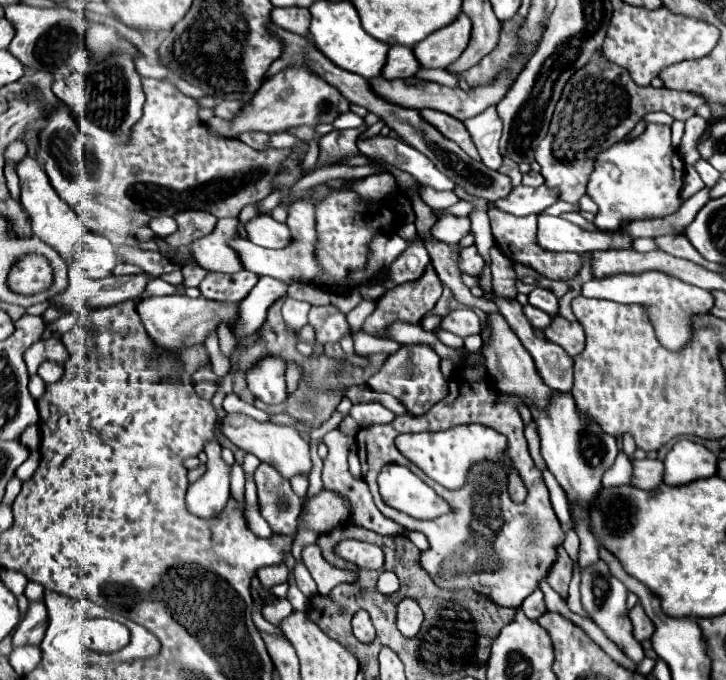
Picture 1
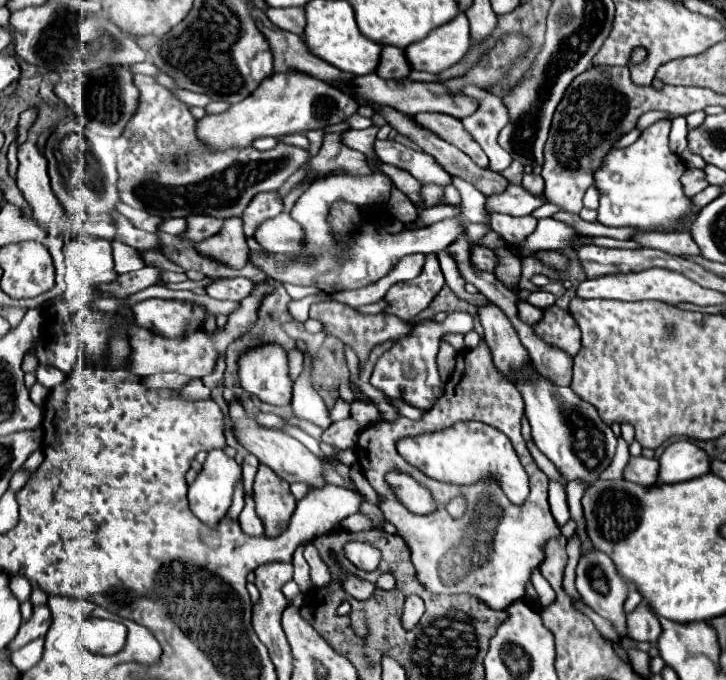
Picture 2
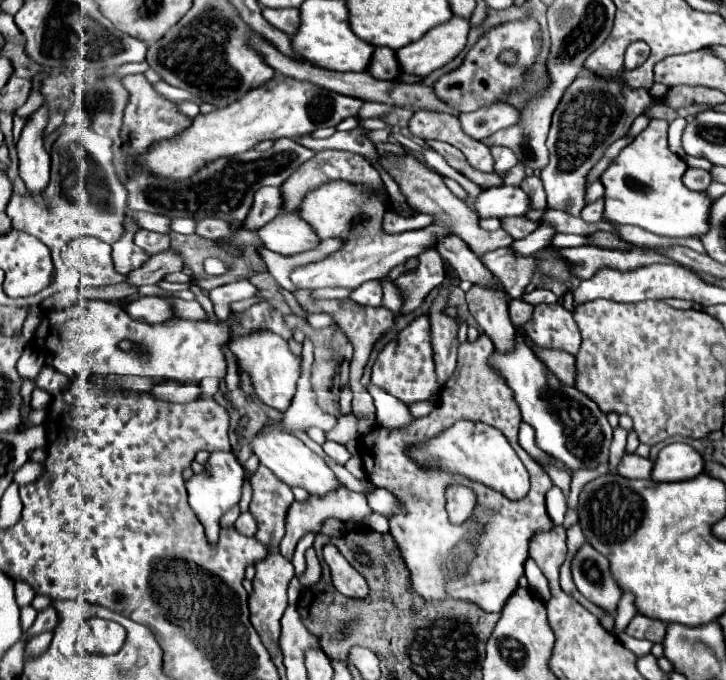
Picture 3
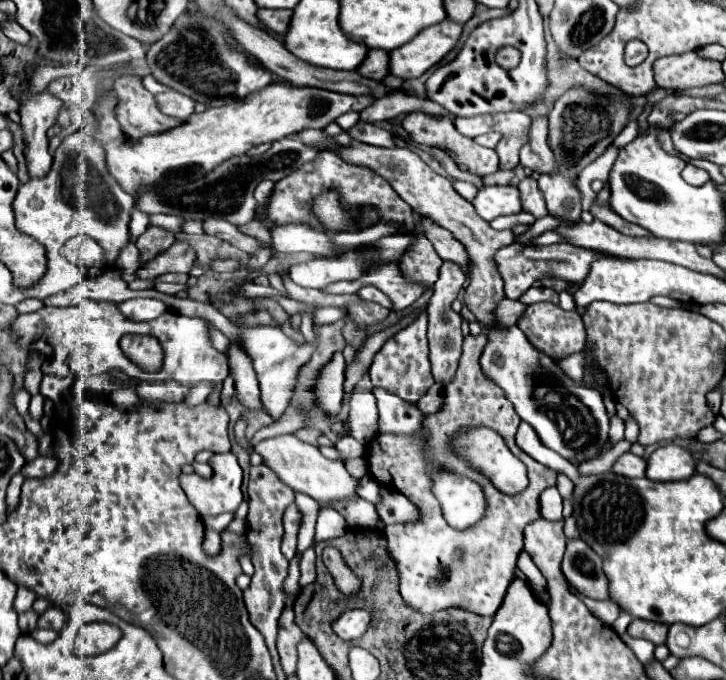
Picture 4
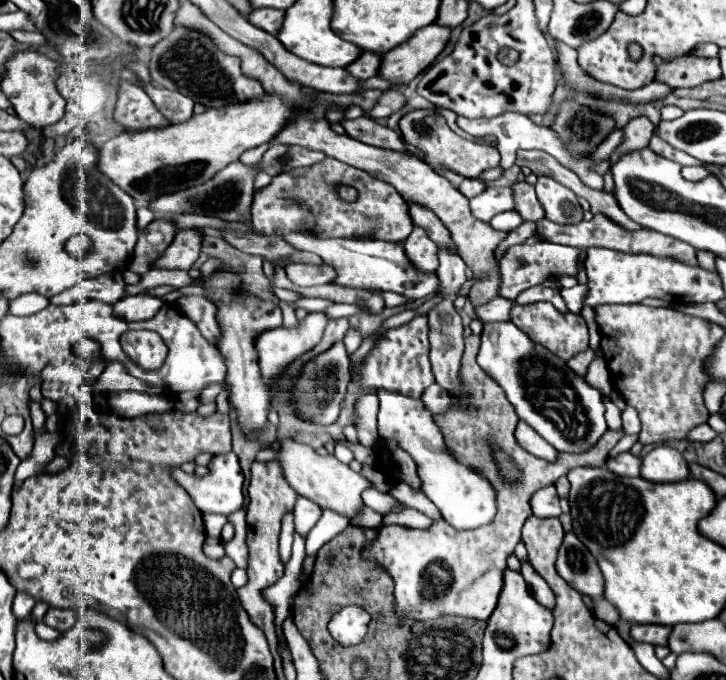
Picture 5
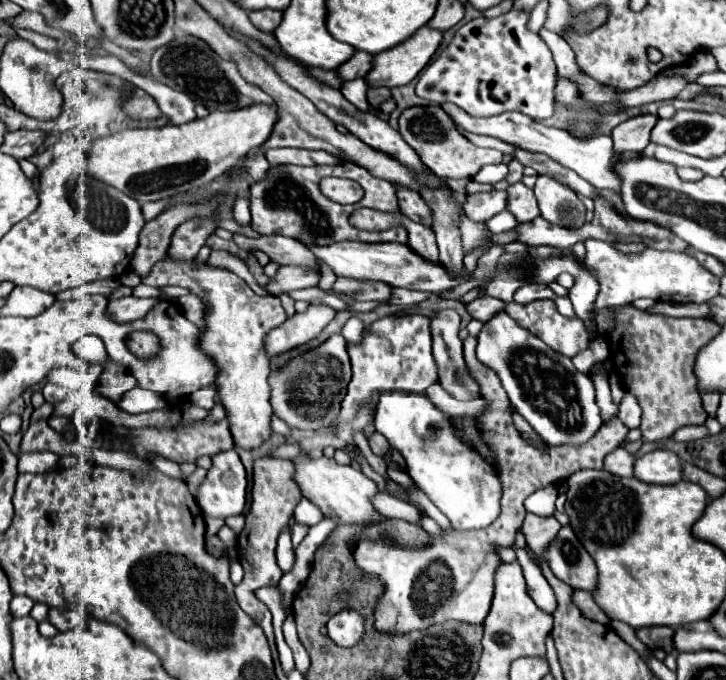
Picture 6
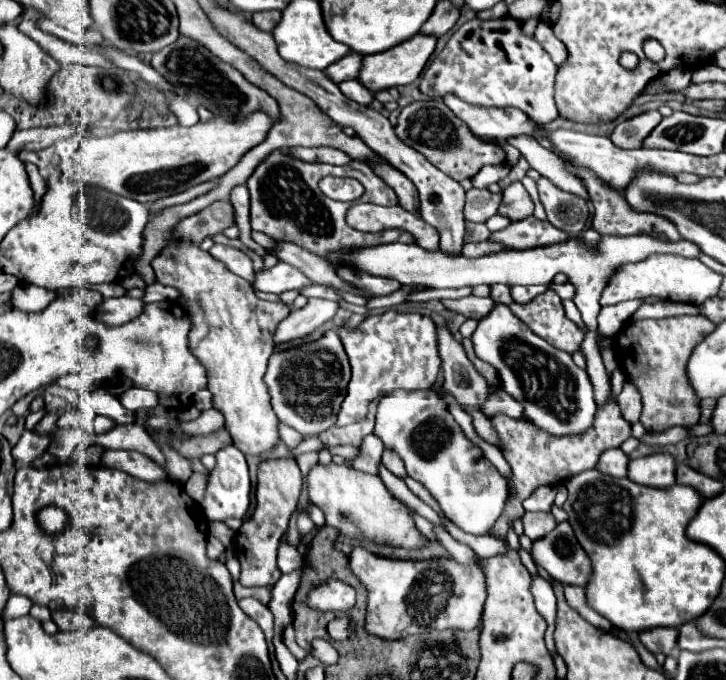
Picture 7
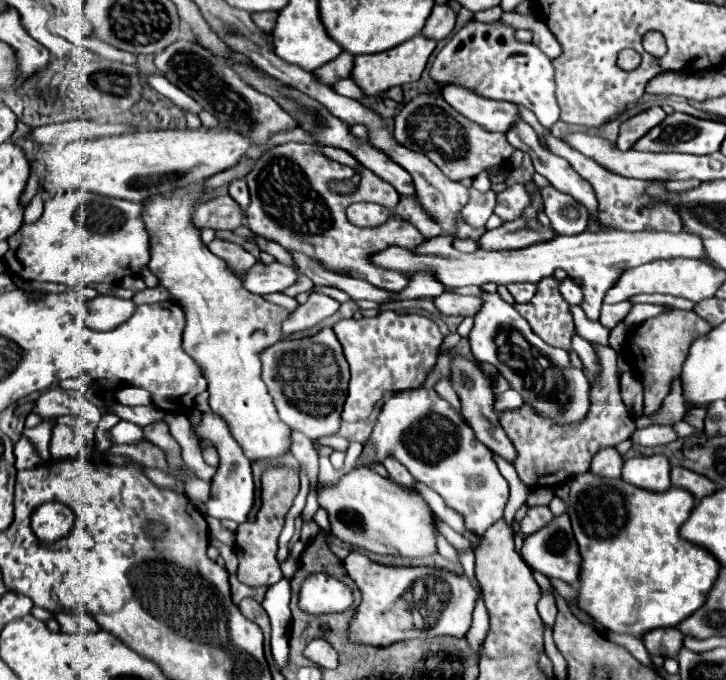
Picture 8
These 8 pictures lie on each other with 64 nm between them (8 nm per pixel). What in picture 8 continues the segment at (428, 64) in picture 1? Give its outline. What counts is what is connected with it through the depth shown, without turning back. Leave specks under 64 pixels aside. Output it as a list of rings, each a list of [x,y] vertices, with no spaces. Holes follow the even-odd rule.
[[[422,34],[414,36],[412,40],[406,40],[404,44],[388,50],[388,52],[380,52],[380,54],[368,54],[368,56],[356,56],[354,60],[354,70],[352,70],[352,78],[354,82],[364,90],[366,96],[376,96],[386,92],[392,86],[402,86],[408,82],[416,82],[432,54],[432,50],[436,48],[436,42],[430,38],[424,38]]]

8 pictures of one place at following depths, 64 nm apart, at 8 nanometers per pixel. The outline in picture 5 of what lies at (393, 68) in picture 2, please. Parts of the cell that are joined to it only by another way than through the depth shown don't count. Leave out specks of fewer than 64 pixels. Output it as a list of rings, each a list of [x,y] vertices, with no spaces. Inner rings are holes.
[[[362,52],[360,60],[356,60],[356,64],[352,64],[352,68],[348,68],[348,72],[352,72],[352,76],[360,76],[360,80],[368,80],[368,78],[376,76],[380,62],[382,62],[382,54]]]

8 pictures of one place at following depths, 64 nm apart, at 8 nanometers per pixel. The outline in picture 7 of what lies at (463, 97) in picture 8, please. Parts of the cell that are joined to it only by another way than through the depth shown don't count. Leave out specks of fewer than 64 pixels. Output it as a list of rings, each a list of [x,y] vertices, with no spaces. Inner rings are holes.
[[[446,96],[444,104],[458,116],[470,132],[476,136],[490,136],[490,138],[516,138],[516,136],[534,136],[538,124],[530,120],[518,108],[472,108],[472,104],[464,104],[456,100],[456,96]]]

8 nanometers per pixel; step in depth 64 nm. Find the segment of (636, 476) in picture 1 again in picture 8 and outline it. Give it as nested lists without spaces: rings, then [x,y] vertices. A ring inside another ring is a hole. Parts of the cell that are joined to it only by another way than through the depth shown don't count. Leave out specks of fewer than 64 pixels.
[[[604,448],[594,456],[590,472],[596,472],[598,476],[608,476],[608,478],[620,478],[622,464],[624,460],[616,448]]]

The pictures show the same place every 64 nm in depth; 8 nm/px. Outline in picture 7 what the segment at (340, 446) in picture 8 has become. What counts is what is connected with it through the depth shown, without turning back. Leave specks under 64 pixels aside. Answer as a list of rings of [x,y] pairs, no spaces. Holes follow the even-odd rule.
[[[312,436],[306,438],[297,448],[290,451],[290,453],[297,458],[301,454],[311,452],[311,451],[320,451],[324,448],[323,443],[319,440],[317,436]]]

